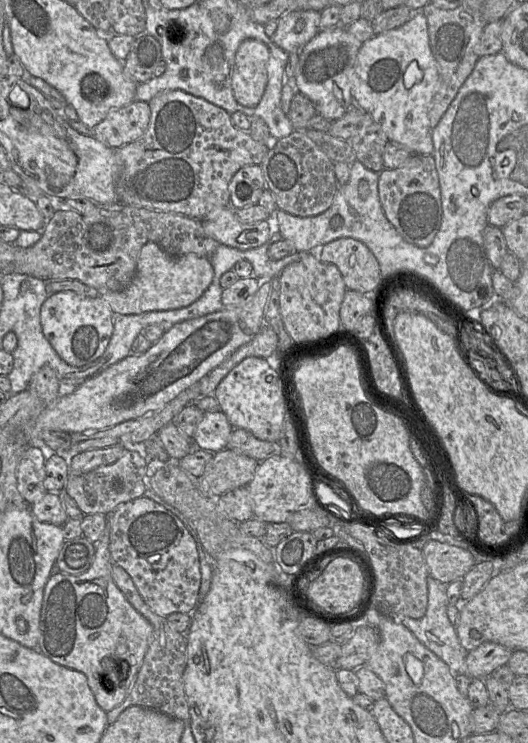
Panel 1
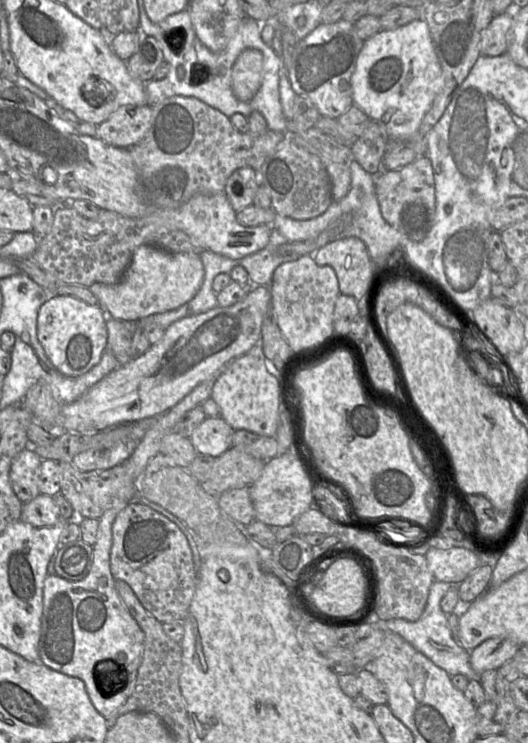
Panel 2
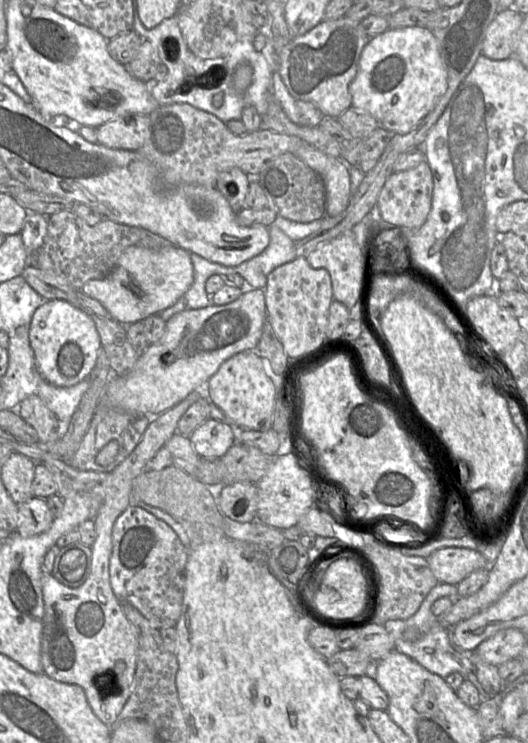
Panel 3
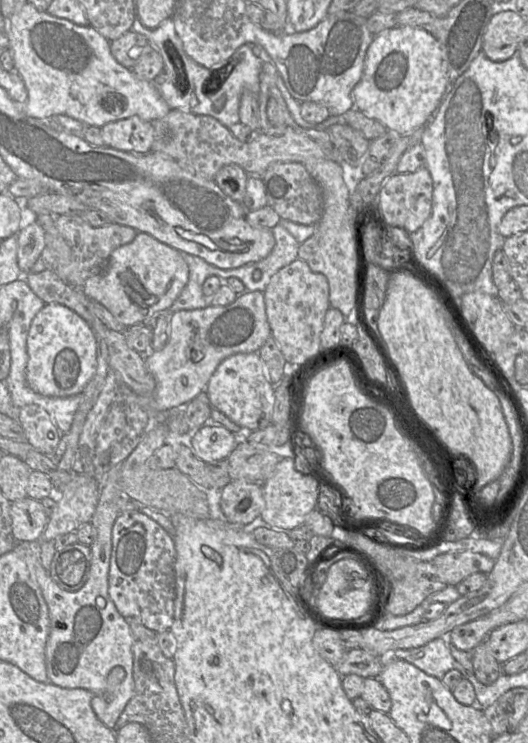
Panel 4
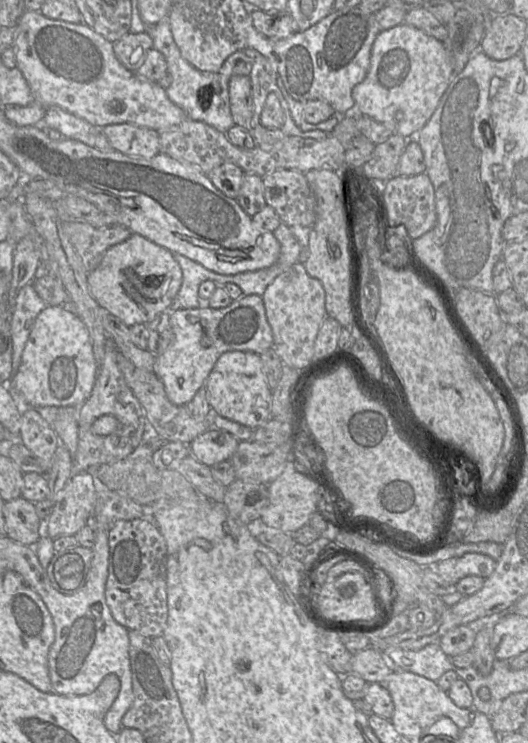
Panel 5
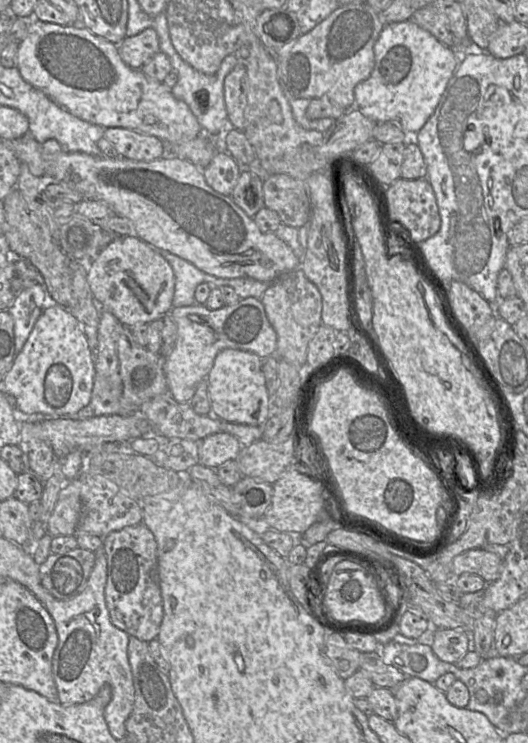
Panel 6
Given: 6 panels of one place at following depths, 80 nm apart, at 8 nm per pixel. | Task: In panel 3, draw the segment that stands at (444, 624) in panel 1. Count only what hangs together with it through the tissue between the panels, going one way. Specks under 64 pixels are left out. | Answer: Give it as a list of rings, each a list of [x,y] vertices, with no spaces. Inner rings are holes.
[[[438,583],[430,590],[421,603],[418,611],[413,616],[406,620],[389,620],[385,622],[383,626],[394,637],[395,649],[397,651],[409,656],[421,666],[442,678],[446,678],[454,672],[461,673],[464,676],[464,680],[467,679],[475,685],[480,694],[481,702],[488,700],[491,696],[484,690],[483,686],[478,681],[474,664],[470,660],[470,653],[473,653],[474,651],[457,652],[453,649],[450,645],[447,628],[441,623],[441,618],[436,617],[432,613],[432,604],[441,597],[459,597],[457,595],[457,585]],[[410,628],[416,628],[416,630],[419,631],[420,637],[415,641],[403,639],[404,632]]]

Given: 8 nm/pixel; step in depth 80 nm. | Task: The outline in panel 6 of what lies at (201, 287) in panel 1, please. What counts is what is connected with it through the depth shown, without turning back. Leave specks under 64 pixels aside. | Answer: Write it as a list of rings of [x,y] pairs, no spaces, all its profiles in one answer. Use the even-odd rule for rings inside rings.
[[[115,236],[87,267],[87,280],[96,302],[127,327],[150,323],[169,314],[173,308],[173,269],[163,256],[138,236]]]

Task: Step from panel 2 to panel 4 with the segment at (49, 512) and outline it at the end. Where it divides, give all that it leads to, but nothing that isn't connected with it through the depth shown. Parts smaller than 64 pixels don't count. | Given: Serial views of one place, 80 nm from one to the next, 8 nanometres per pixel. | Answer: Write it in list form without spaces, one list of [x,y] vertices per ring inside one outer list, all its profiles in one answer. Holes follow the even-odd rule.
[[[30,497],[11,502],[10,515],[12,519],[11,536],[17,543],[39,541],[49,520],[41,501]]]

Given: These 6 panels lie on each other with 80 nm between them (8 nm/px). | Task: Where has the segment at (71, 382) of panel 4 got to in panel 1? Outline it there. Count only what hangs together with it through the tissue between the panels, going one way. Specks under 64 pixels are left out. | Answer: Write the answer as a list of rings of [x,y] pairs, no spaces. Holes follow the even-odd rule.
[[[74,291],[50,293],[40,308],[43,335],[67,364],[81,367],[92,363],[105,351],[114,328],[113,312],[98,295],[95,298]]]

